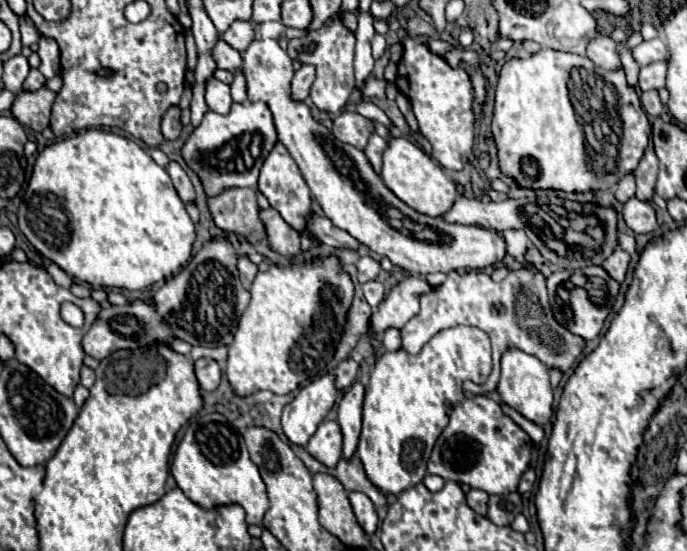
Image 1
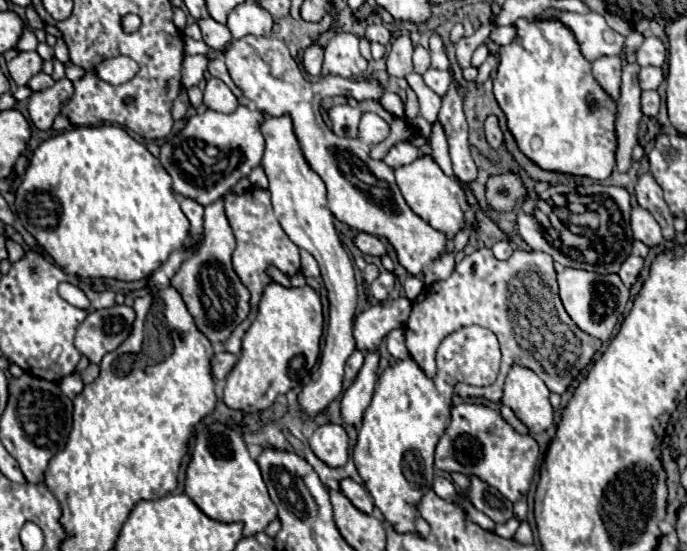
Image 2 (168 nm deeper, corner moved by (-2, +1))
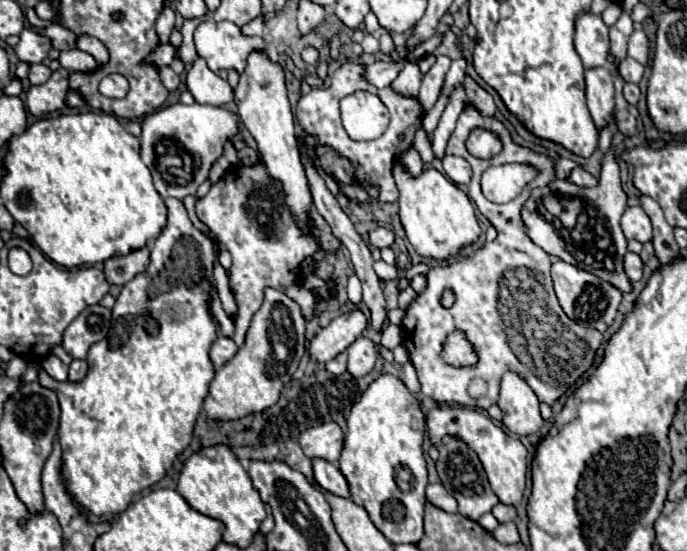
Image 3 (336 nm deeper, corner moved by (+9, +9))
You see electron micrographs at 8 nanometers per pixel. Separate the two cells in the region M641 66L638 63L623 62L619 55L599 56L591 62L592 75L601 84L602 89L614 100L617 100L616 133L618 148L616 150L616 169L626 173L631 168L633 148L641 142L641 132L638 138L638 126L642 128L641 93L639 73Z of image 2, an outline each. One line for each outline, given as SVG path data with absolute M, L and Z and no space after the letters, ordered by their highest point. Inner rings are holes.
M619 55L599 56L591 62L592 75L614 100L620 96L623 65L624 62Z
M624 62L621 77L620 96L617 99L617 117L616 117L616 133L618 135L618 148L616 150L616 169L620 173L626 173L631 168L633 148L641 142L641 132L638 138L638 126L642 128L642 109L641 109L641 93L639 86L639 73L641 66L638 63L629 64Z

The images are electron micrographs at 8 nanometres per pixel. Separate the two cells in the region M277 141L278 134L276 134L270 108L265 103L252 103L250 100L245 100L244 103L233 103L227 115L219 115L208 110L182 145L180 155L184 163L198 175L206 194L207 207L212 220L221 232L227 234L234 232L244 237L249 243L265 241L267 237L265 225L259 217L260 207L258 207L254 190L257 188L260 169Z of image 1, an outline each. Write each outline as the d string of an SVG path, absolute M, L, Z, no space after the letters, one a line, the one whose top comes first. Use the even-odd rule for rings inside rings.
M245 100L233 103L227 115L208 110L182 145L180 155L198 175L206 198L216 197L226 189L257 188L260 169L277 141L270 108L265 103Z
M255 188L223 190L216 197L207 198L207 207L215 225L224 233L234 232L249 243L265 241L265 225L259 217L260 207Z

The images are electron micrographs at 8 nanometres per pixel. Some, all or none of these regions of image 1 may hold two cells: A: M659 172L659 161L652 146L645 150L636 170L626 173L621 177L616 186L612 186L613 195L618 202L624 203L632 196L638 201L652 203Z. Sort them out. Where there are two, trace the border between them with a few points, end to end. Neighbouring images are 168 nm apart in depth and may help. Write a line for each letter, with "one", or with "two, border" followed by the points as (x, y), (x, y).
A: two, border (635, 170), (634, 183), (634, 195)

